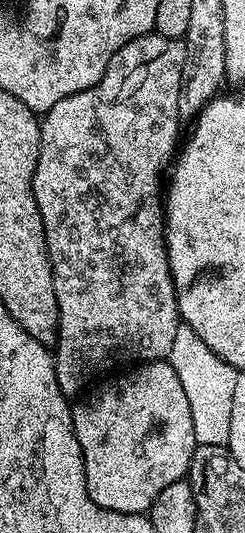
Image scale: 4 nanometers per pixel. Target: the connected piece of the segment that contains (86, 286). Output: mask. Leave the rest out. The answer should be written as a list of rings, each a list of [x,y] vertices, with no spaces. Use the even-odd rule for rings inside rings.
[[[148,34],[130,40],[121,50],[111,55],[109,66],[98,84],[89,90],[81,90],[50,108],[42,117],[39,125],[39,157],[33,174],[31,189],[41,214],[45,230],[47,253],[51,259],[53,290],[57,294],[59,311],[59,338],[53,348],[53,363],[57,382],[61,390],[71,392],[71,383],[82,376],[95,376],[98,372],[107,372],[118,364],[167,360],[173,350],[173,338],[181,323],[179,299],[175,296],[175,277],[171,275],[171,263],[168,260],[167,241],[165,239],[165,180],[163,171],[173,164],[171,155],[175,152],[175,143],[179,140],[179,96],[183,90],[182,68],[185,66],[186,46],[183,40],[170,40],[164,36]]]

